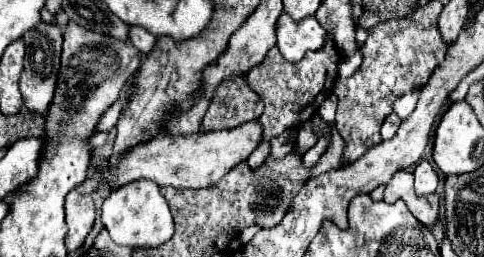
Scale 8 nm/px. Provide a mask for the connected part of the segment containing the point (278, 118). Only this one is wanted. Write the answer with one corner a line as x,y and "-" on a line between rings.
328,36
328,42
322,50
308,52
298,64
286,64
280,52
276,48
270,48
266,58
246,74
250,88
264,100
264,112
258,118
258,122
264,128
264,140
247,159
251,169
260,168
260,164
264,164
272,136
284,132
290,126
300,128
318,112
320,104
332,94
332,86
338,78
338,62
340,54
334,46
334,40

